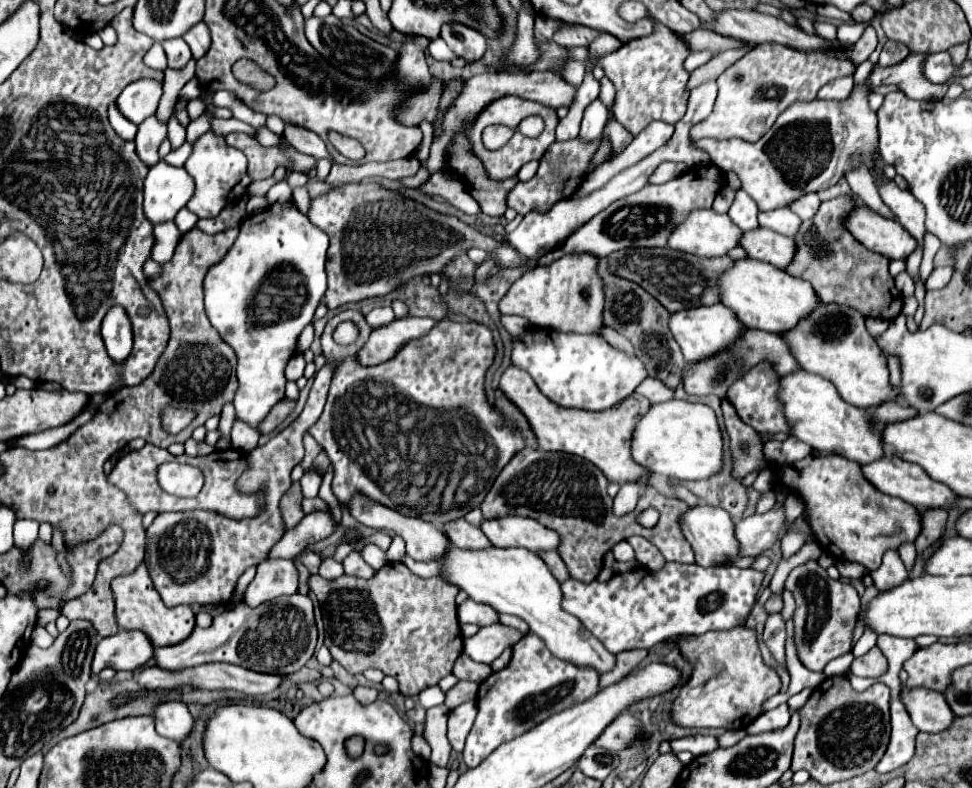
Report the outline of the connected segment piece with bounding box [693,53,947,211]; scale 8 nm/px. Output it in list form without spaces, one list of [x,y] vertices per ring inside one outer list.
[[[911,53],[897,67],[873,67],[867,81],[863,85],[855,85],[851,89],[851,95],[843,101],[795,101],[755,143],[741,139],[703,139],[693,141],[693,145],[705,151],[719,169],[735,171],[741,179],[743,191],[757,201],[761,211],[769,211],[773,207],[787,207],[791,199],[799,199],[801,195],[833,187],[847,171],[859,167],[861,163],[865,163],[871,173],[881,175],[881,161],[877,149],[877,115],[869,107],[869,91],[875,89],[875,85],[890,83],[896,85],[910,99],[943,99],[947,93],[947,85],[933,85],[925,77],[921,77],[921,59],[925,57],[927,55]]]

